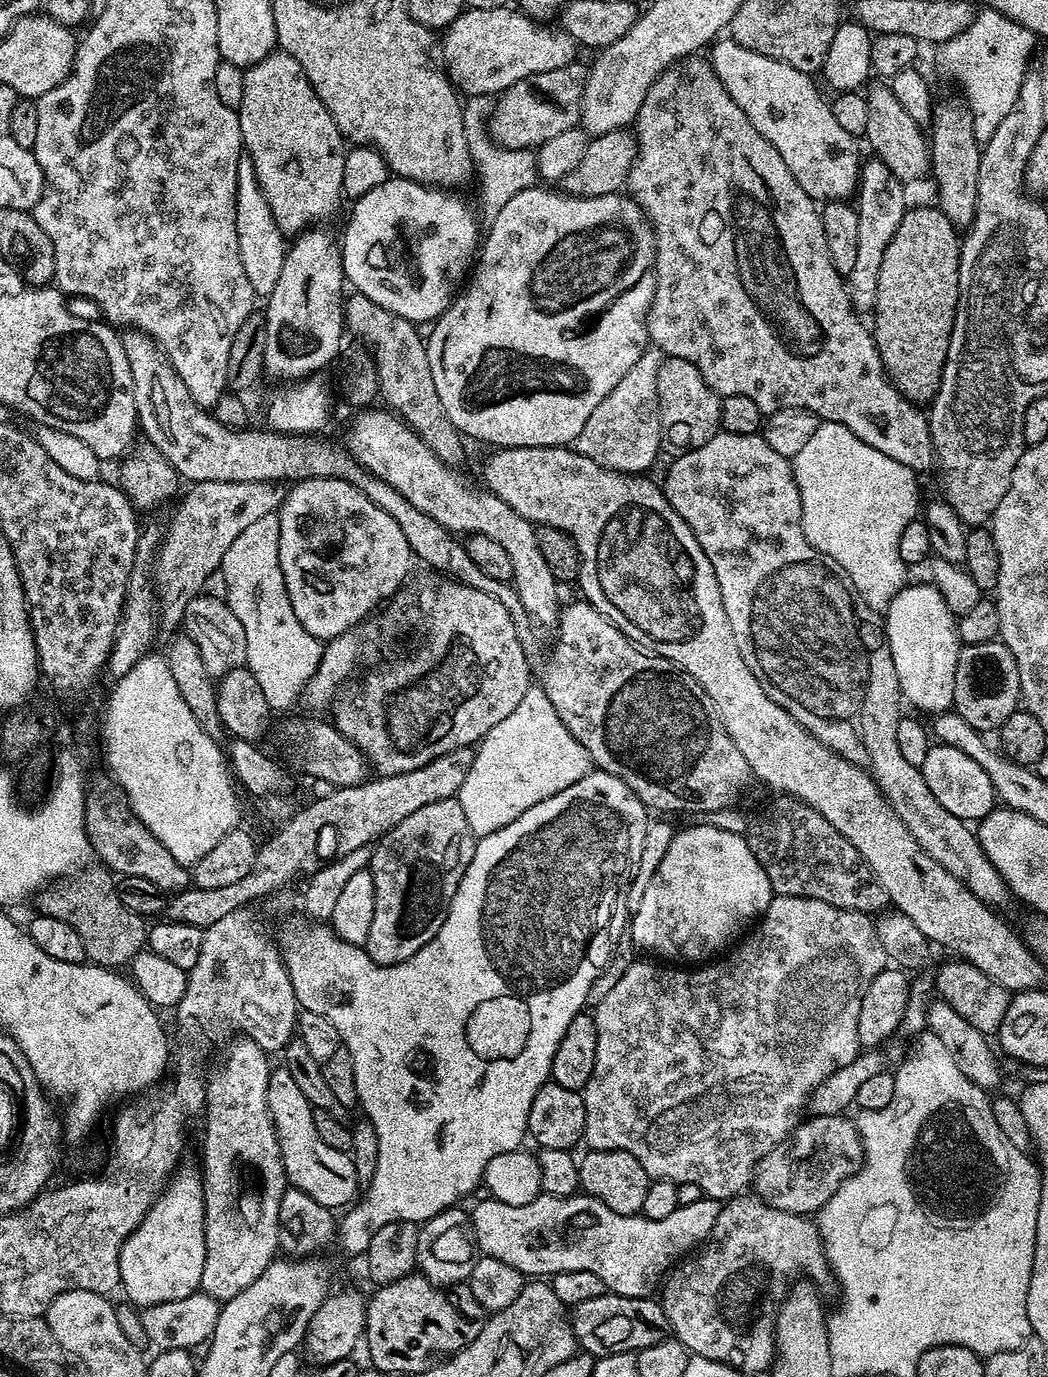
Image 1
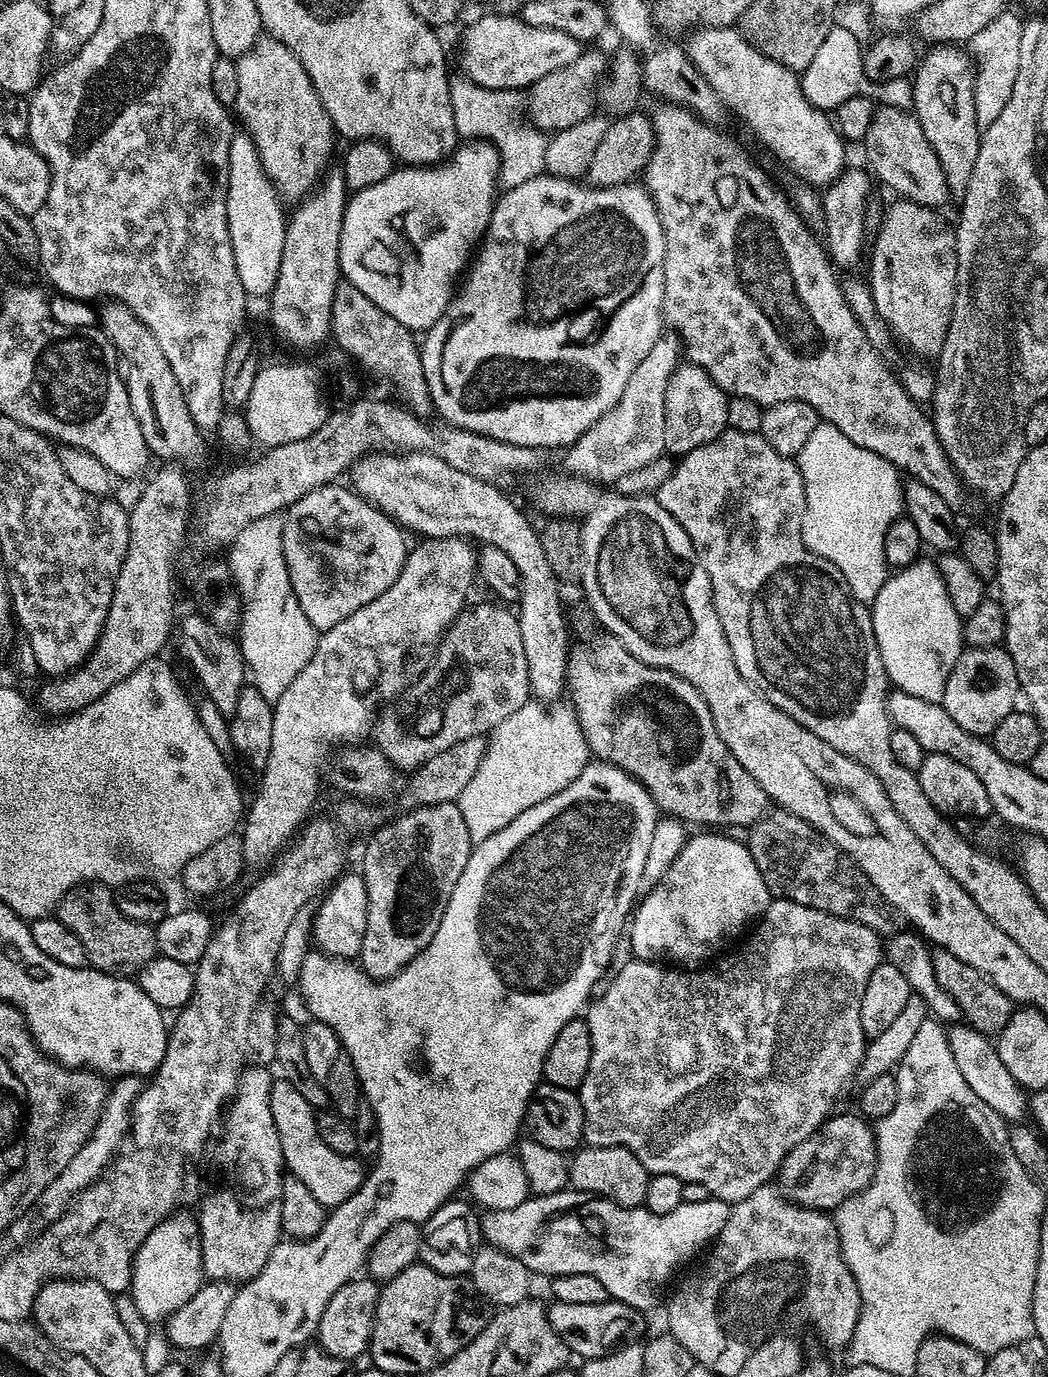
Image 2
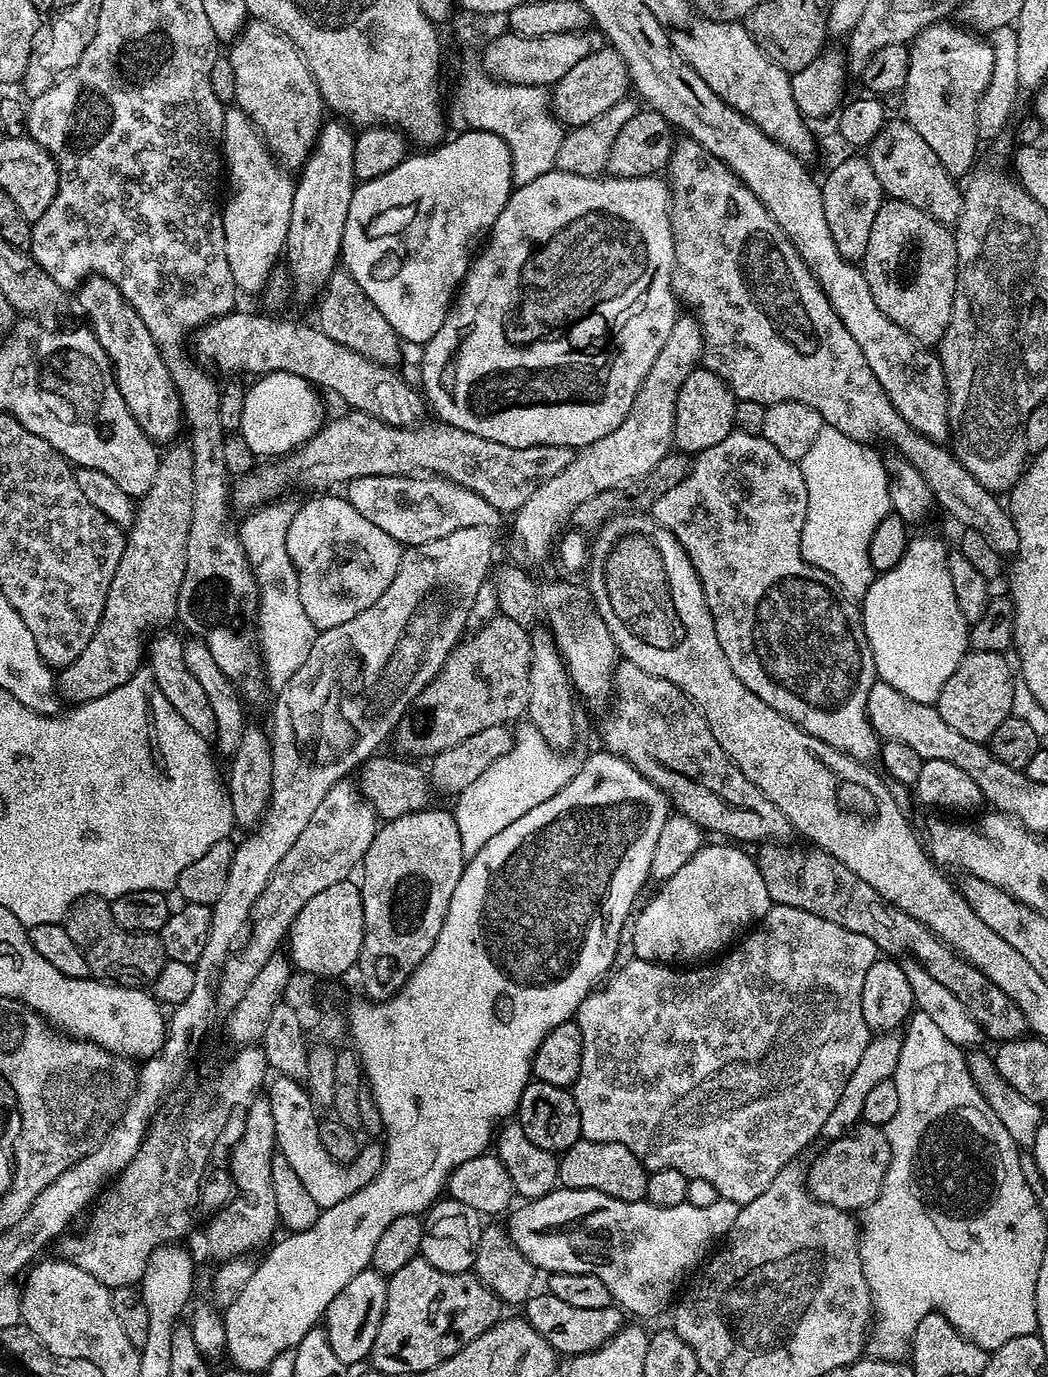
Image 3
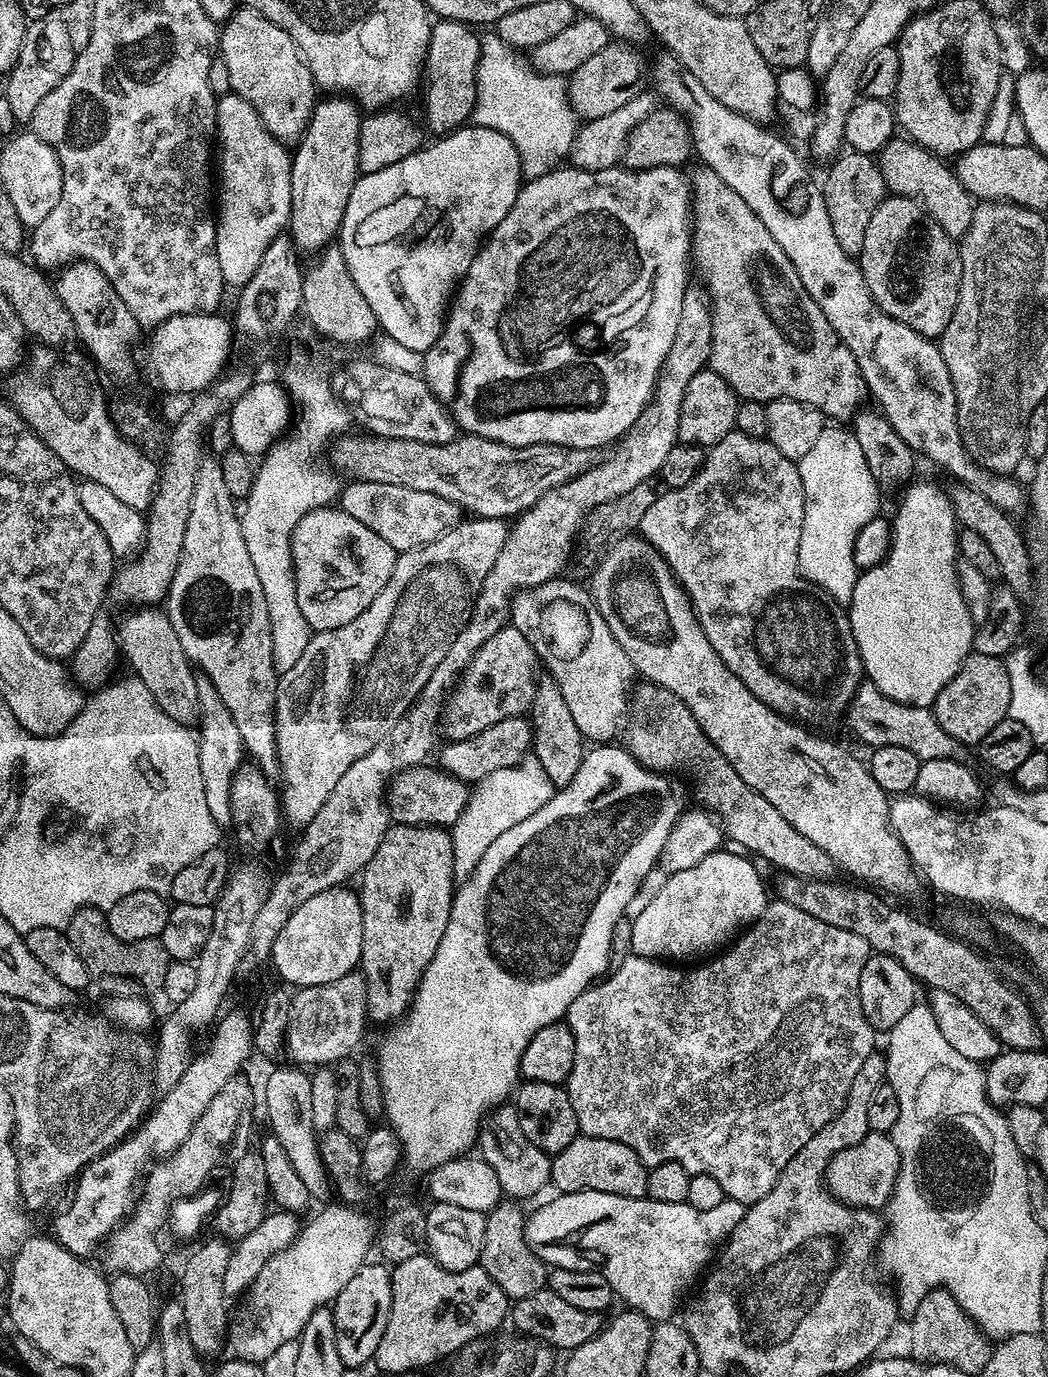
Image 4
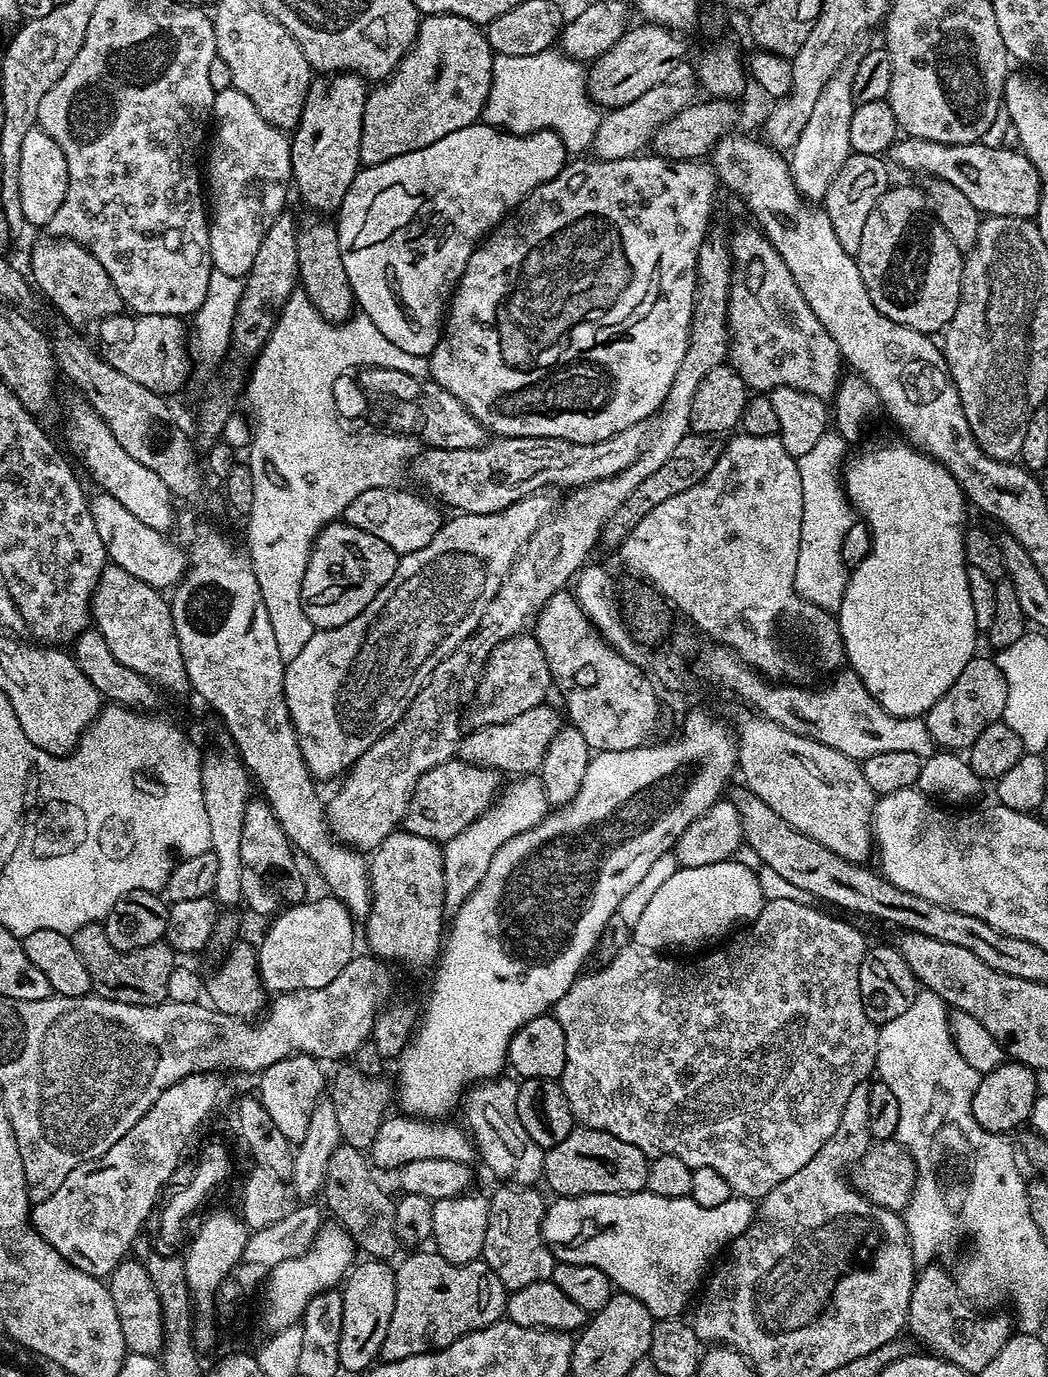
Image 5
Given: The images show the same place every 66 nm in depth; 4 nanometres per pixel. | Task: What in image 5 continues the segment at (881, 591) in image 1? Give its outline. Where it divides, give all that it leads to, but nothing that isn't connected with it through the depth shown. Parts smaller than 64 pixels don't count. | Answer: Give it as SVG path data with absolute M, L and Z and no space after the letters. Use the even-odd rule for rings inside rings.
M829 430L796 462L798 474L802 474L802 538L798 542L794 582L806 603L825 610L839 609L850 575L842 560L842 542L854 523L854 509L844 494L840 473L848 448L849 441Z

